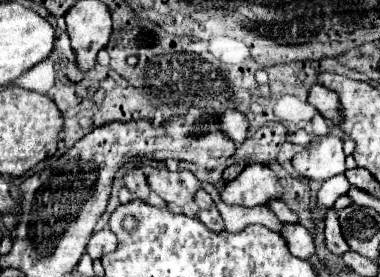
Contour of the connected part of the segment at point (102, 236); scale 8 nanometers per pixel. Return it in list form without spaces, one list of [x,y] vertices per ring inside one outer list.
[[[104,228],[96,234],[92,234],[88,246],[86,246],[86,252],[92,256],[92,258],[102,258],[104,254],[108,252],[114,252],[116,250],[116,236],[112,230]]]

